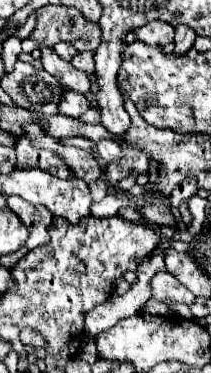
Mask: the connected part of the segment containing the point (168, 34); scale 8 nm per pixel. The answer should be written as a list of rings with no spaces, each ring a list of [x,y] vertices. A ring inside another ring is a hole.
[[[150,21],[142,29],[134,29],[134,33],[138,35],[138,39],[142,43],[156,45],[156,47],[164,47],[164,45],[172,43],[172,39],[174,39],[174,27],[170,23],[162,23],[162,21]]]

